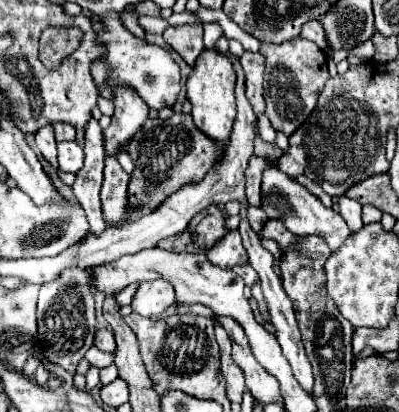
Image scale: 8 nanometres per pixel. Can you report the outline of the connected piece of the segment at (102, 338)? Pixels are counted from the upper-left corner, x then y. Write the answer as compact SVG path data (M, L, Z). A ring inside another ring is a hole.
M98 330L96 336L94 336L94 346L104 350L104 352L114 352L116 350L114 334L110 330Z

